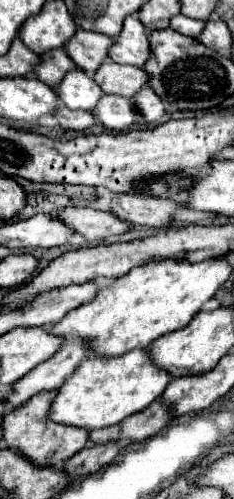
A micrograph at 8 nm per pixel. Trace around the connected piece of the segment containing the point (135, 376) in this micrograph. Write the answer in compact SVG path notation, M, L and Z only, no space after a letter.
M140 349L128 351L118 359L90 357L90 359L84 359L76 367L76 371L62 383L62 387L58 389L58 395L52 399L48 417L54 423L74 425L88 431L110 427L146 409L152 401L156 401L164 393L168 381L170 381L168 373L160 371L152 363L148 353Z

